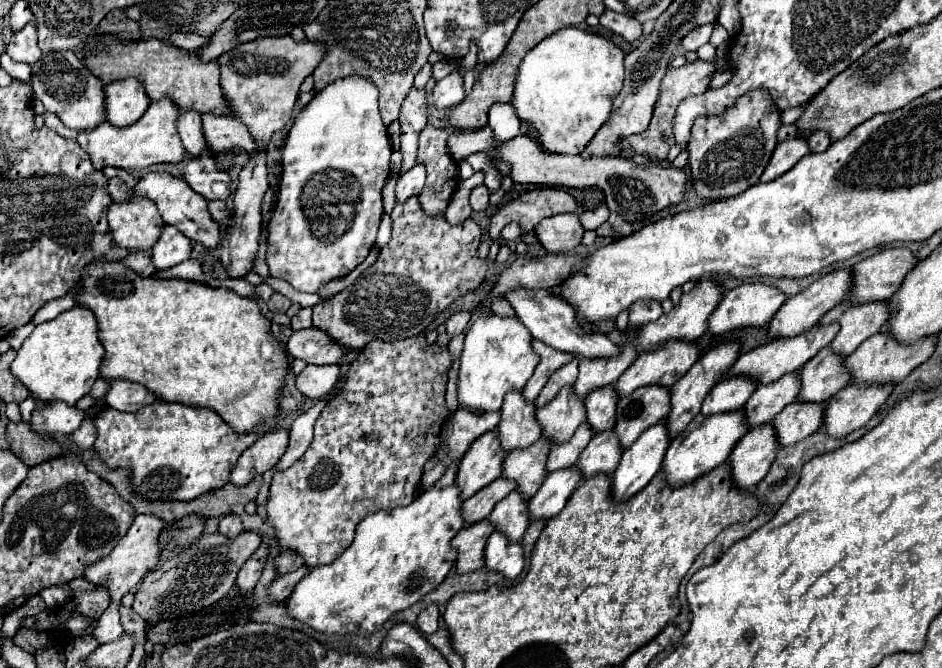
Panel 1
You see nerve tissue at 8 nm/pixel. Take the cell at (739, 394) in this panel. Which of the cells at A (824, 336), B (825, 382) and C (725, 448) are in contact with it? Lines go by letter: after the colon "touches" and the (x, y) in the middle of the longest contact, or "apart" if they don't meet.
A: touches (743, 377)
B: apart
C: touches (721, 412)

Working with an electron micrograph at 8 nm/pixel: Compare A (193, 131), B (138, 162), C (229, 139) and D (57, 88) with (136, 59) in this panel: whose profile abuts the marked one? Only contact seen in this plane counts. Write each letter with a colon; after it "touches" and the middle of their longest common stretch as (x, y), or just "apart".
A: touches (190, 109)
B: touches (169, 99)
C: touches (217, 115)
D: touches (91, 71)

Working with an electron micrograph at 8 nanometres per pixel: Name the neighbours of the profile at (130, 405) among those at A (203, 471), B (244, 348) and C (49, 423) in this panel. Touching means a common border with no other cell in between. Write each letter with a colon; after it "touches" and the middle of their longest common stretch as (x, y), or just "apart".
A: touches (131, 411)
B: touches (137, 383)
C: apart

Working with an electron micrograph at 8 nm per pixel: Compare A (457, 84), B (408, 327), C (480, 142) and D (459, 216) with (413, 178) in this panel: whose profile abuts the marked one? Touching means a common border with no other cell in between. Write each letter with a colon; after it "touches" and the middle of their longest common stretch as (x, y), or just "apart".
A: apart
B: touches (408, 199)
C: apart
D: apart

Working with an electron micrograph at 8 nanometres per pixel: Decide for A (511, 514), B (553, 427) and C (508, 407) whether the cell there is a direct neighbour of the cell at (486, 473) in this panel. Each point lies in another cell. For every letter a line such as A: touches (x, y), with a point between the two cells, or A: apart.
A: apart
B: apart
C: touches (500, 442)

